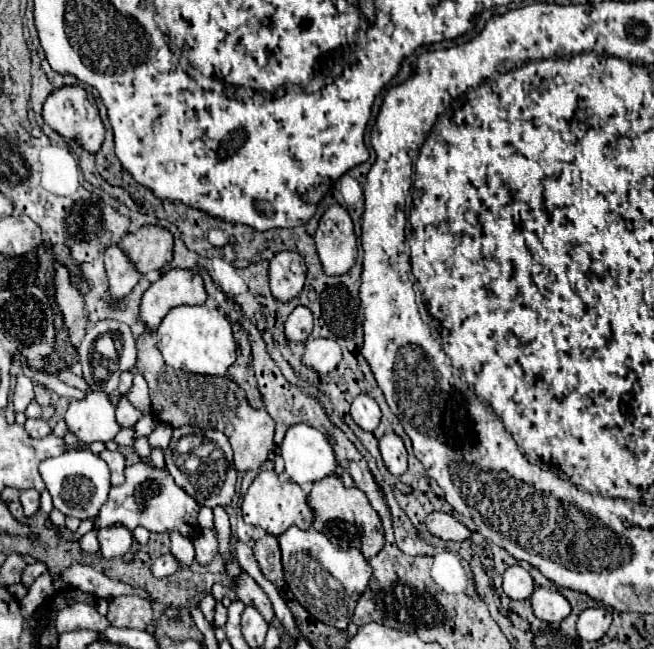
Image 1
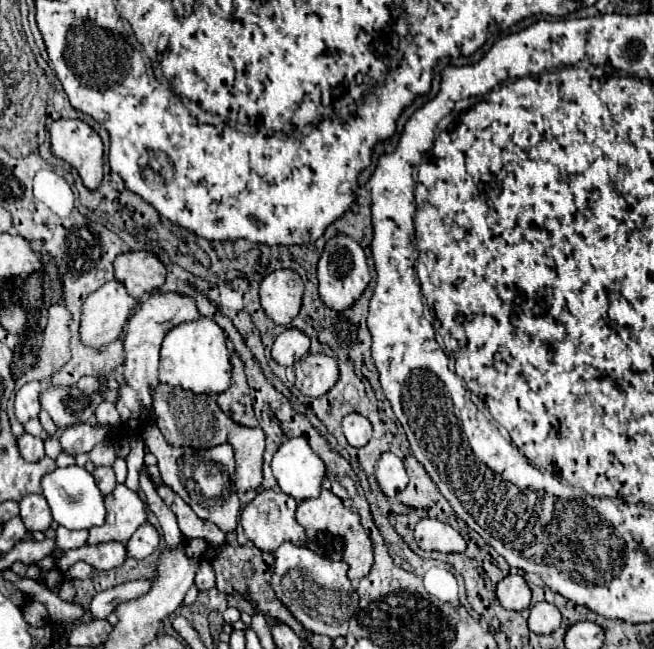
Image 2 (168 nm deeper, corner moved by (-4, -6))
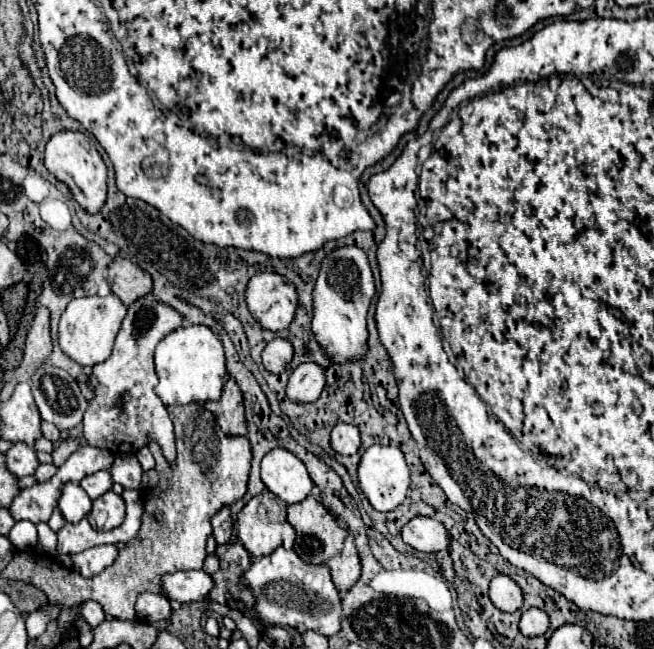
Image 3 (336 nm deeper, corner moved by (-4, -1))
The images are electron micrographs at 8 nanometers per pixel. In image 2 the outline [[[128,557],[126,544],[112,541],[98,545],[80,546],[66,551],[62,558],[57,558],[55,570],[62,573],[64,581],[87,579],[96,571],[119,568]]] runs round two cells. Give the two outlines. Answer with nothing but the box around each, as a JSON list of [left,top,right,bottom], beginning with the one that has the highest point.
[[54,542,127,573],[62,561,94,581]]

